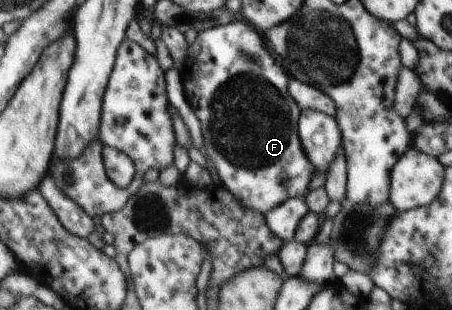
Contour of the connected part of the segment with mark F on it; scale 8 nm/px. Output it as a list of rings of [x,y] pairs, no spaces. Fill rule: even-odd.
[[[233,20],[228,24],[212,26],[209,29],[200,31],[193,43],[188,44],[186,49],[186,59],[181,67],[179,67],[186,100],[195,111],[195,115],[199,118],[203,139],[203,152],[213,161],[217,175],[219,175],[222,185],[228,189],[230,198],[237,201],[243,208],[249,208],[253,211],[266,214],[274,207],[281,205],[284,201],[291,198],[305,198],[309,193],[309,182],[316,169],[307,157],[306,151],[303,149],[301,138],[298,134],[298,117],[300,116],[301,107],[292,98],[292,95],[287,91],[290,79],[283,69],[282,65],[278,64],[275,55],[271,49],[267,49],[265,39],[251,24],[245,21]]]

